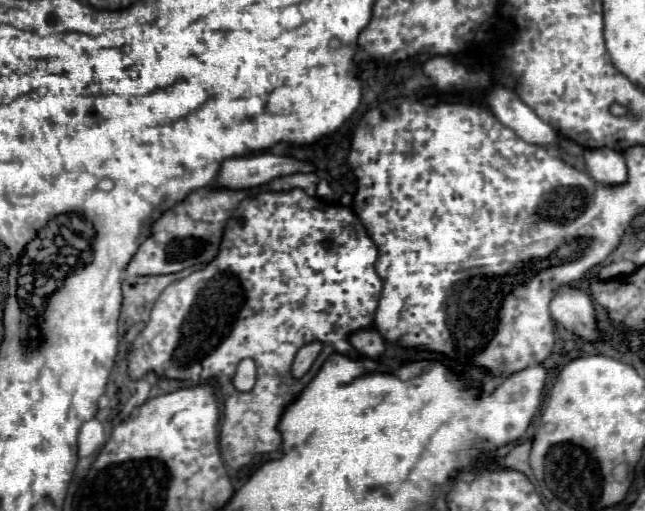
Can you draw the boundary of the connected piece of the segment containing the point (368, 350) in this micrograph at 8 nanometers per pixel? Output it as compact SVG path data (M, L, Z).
M375 327L353 334L351 344L355 346L357 352L361 352L361 356L365 356L369 360L379 360L385 352L385 342Z

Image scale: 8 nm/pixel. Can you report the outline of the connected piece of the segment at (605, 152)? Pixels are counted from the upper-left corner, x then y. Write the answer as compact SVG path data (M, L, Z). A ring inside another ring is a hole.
M601 148L601 150L585 150L587 172L597 184L603 186L621 186L627 182L627 166L619 152Z

